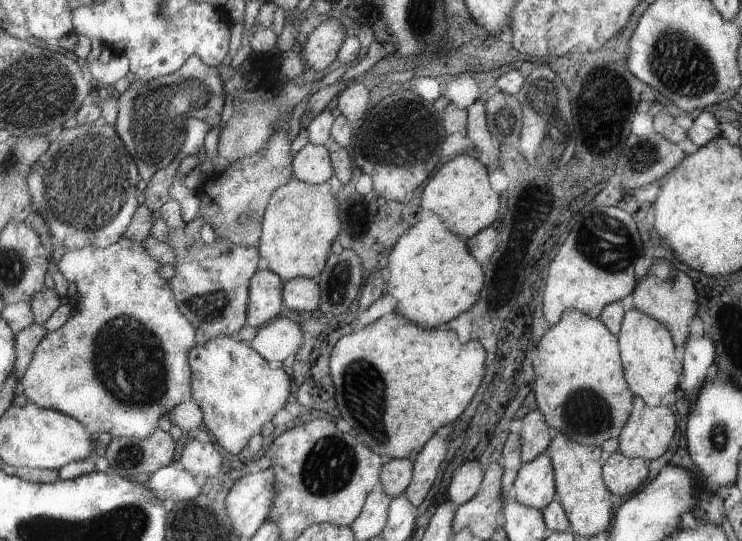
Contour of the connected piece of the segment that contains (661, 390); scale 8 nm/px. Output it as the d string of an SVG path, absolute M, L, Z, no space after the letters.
M627 306L621 320L621 330L617 334L623 376L629 390L635 396L639 396L649 408L655 408L657 404L661 404L661 396L673 386L677 386L679 374L683 374L679 354L675 352L675 342L671 342L671 332L659 320L653 320L649 314L643 314L641 310L633 310Z

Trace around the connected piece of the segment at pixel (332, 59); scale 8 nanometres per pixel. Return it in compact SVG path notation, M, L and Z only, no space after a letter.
M325 20L305 42L299 46L299 54L305 58L305 68L313 72L329 70L339 60L339 50L343 48L347 36L339 20Z

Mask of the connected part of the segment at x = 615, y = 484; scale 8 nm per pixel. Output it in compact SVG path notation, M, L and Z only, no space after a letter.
M619 452L611 454L603 464L603 482L613 496L627 496L641 488L647 478L647 466L641 458L627 458Z

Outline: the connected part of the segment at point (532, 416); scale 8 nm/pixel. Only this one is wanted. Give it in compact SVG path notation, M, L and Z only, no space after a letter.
M539 408L531 410L519 424L515 424L513 430L521 436L521 450L525 464L531 464L541 454L545 454L555 440L551 436L551 426Z

